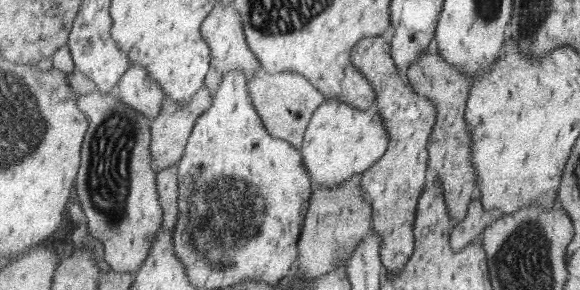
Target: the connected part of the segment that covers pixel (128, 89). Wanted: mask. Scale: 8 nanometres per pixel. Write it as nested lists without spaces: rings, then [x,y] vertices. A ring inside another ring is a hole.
[[[132,66],[115,91],[124,105],[143,113],[150,122],[160,115],[166,99],[158,80],[140,66]]]

